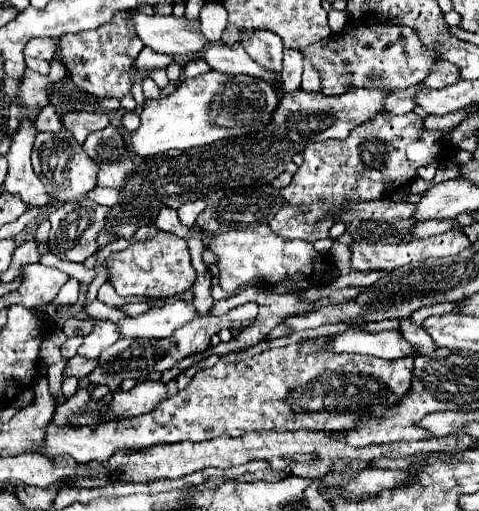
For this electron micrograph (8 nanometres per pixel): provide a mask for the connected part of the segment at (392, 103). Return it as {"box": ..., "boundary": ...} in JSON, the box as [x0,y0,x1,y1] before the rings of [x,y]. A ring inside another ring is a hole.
{"box":[386,85,424,113],"boundary":[[[424,85],[410,87],[410,89],[404,89],[404,91],[394,91],[386,99],[386,111],[388,113],[406,113],[406,111],[412,111],[416,107],[414,95],[418,93],[418,89],[424,89]]]}

